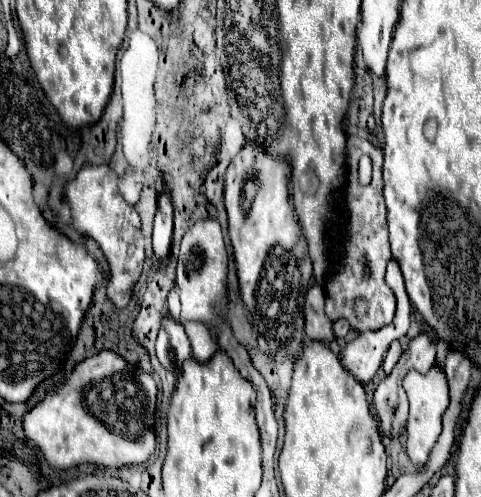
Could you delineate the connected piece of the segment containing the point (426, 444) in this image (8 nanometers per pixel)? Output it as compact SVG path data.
M436 366L428 374L418 374L418 372L408 372L404 378L404 388L410 398L410 418L406 426L406 452L416 468L424 468L430 452L434 450L440 434L442 434L442 418L444 412L448 410L448 382L446 374Z

